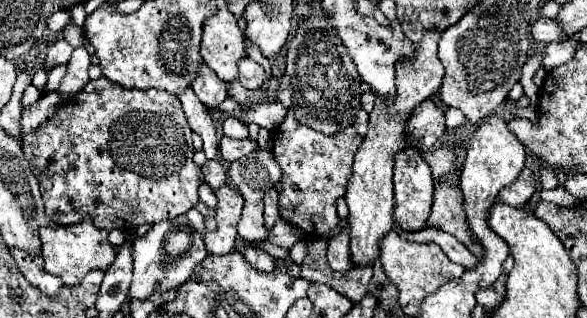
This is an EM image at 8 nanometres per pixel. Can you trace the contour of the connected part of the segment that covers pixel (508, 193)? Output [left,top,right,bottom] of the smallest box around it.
[499,169,537,207]

